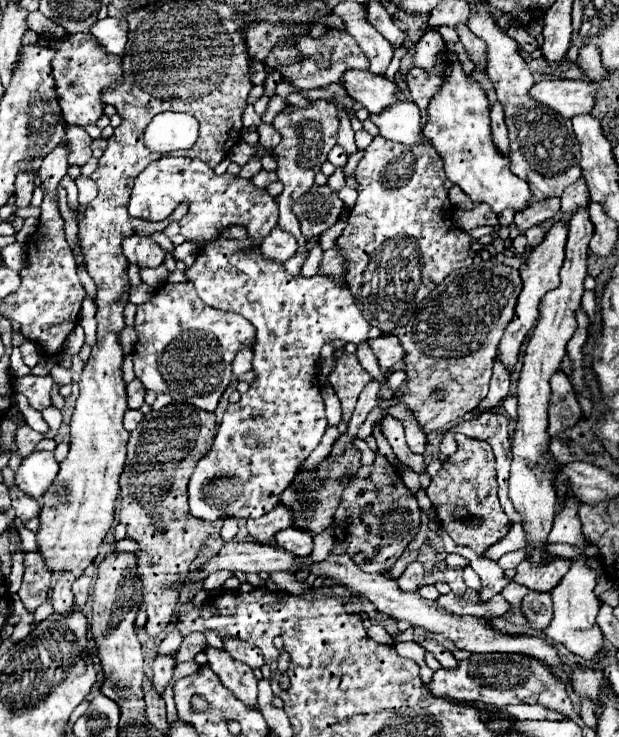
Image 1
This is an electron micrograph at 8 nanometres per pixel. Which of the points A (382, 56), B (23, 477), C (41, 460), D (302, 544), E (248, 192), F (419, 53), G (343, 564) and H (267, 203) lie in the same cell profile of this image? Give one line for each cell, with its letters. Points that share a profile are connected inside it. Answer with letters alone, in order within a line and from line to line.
A
B C
D
E H
F
G

